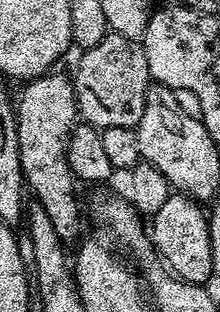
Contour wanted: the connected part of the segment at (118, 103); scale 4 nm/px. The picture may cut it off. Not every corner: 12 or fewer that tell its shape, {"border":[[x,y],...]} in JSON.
{"border":[[109,34],[83,49],[79,119],[135,129],[150,83],[143,47]]}

